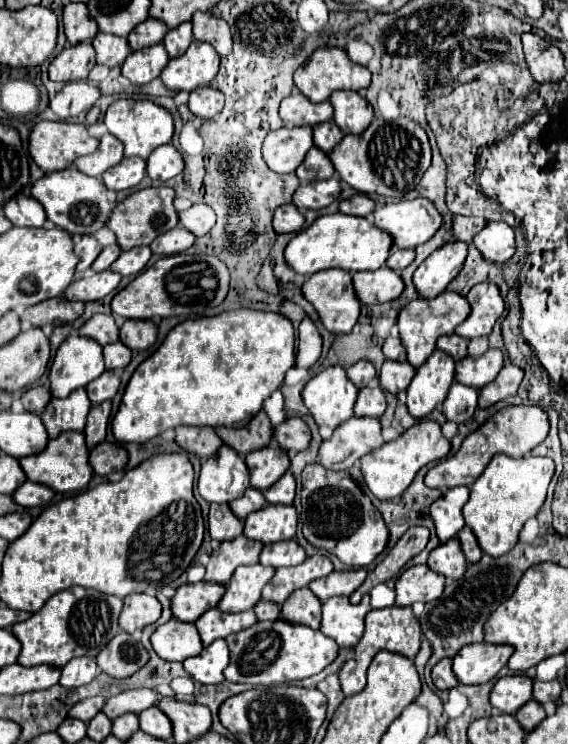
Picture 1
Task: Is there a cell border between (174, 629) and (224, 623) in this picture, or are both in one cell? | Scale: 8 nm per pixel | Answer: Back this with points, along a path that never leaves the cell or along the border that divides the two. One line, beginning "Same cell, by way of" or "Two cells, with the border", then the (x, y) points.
Two cells, with the border (195, 623), (195, 626), (199, 631), (199, 636), (201, 637), (201, 642), (203, 643), (204, 647)

